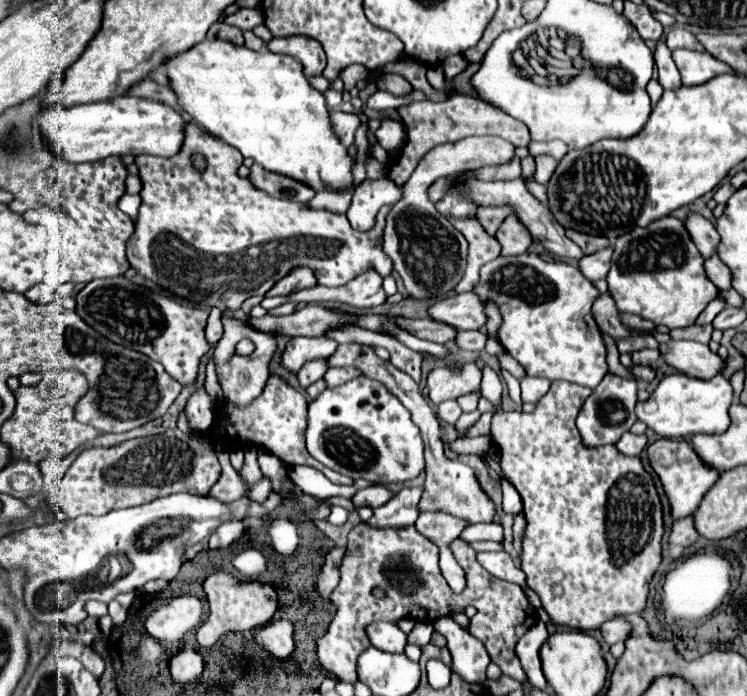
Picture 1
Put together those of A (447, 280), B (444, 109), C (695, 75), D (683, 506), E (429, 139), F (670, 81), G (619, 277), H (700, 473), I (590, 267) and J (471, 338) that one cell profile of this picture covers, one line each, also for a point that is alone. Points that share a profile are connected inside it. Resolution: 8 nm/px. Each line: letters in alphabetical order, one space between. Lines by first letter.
A
B E
C
D H
F
G
I
J

